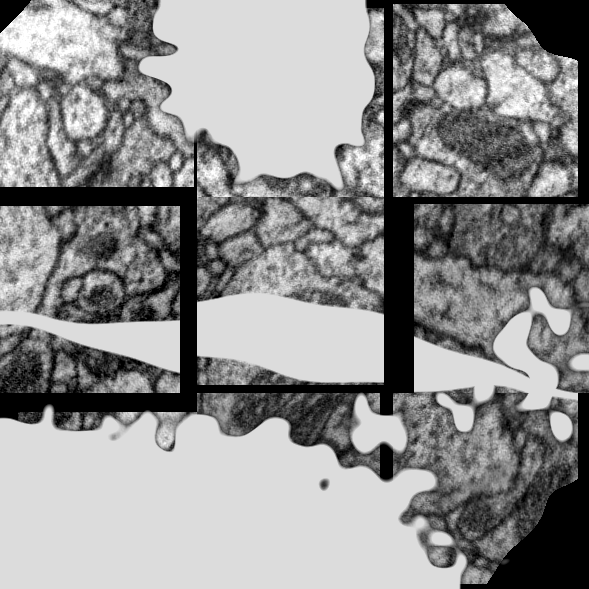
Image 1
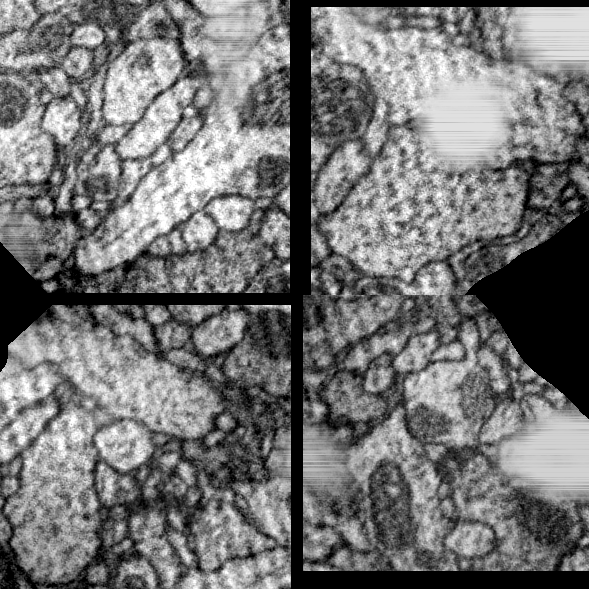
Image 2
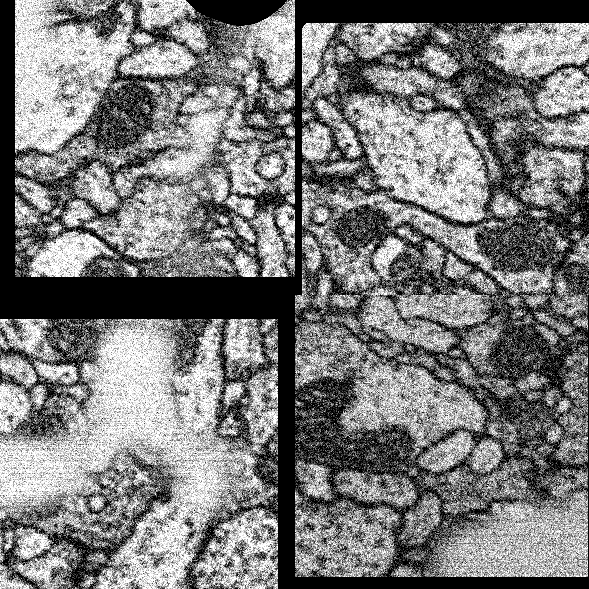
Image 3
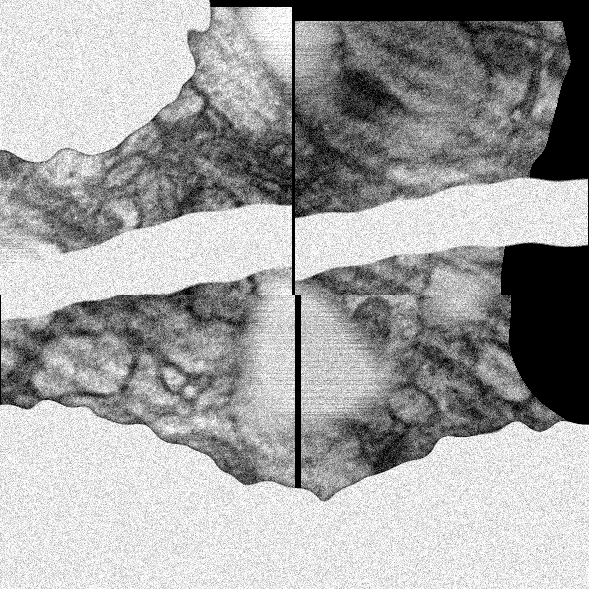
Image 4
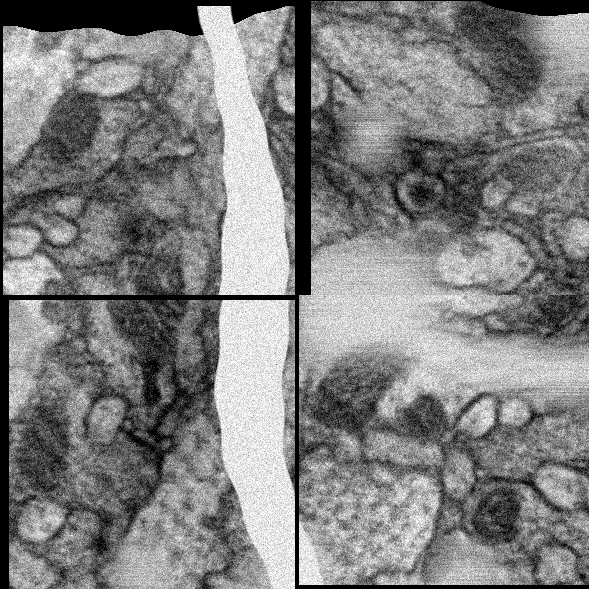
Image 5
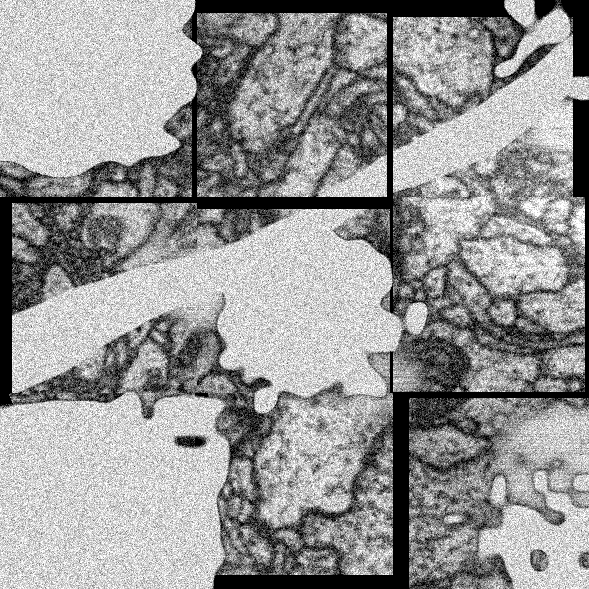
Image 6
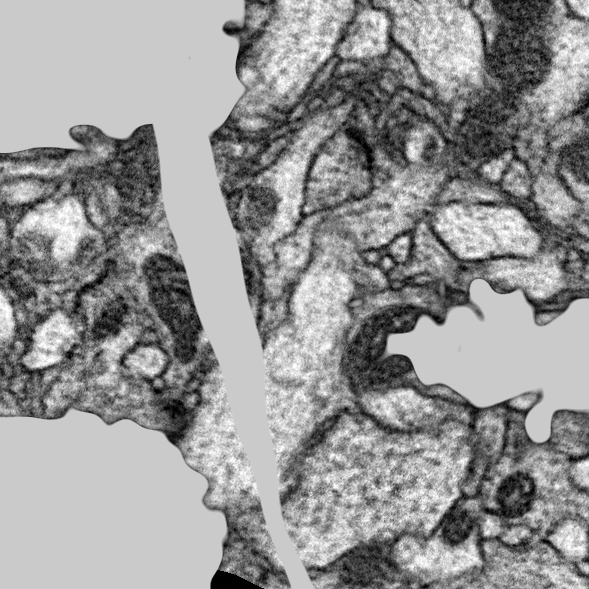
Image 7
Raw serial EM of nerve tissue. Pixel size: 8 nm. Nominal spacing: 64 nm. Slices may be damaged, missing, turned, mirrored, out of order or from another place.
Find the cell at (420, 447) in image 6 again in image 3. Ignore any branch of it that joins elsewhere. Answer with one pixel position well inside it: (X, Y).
(362, 487)

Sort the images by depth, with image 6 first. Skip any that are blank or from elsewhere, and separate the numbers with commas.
6, 7, 4, 2, 5, 1, 3

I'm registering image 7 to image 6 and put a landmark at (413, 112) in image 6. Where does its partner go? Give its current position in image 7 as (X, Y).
(415, 94)

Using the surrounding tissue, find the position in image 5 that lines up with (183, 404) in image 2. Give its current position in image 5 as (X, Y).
(194, 103)

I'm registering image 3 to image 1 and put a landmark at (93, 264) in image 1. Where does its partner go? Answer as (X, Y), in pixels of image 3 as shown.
(377, 229)

